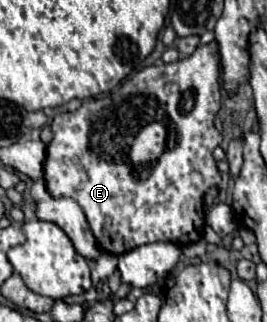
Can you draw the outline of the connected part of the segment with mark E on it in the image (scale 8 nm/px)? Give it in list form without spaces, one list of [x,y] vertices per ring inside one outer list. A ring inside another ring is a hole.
[[[216,42],[200,46],[192,56],[186,56],[178,62],[164,64],[164,66],[148,66],[136,74],[132,74],[116,92],[108,94],[108,98],[92,98],[86,100],[78,110],[74,112],[60,112],[52,120],[52,132],[54,138],[46,148],[46,162],[44,162],[44,180],[46,188],[52,196],[68,196],[76,200],[86,218],[88,224],[98,240],[98,246],[104,252],[110,254],[124,254],[136,246],[150,244],[150,242],[174,242],[180,246],[194,244],[202,238],[206,220],[204,220],[204,194],[210,186],[220,184],[220,172],[216,168],[216,160],[212,158],[212,150],[220,146],[222,134],[214,128],[214,118],[220,110],[220,84],[218,84],[218,46]]]

